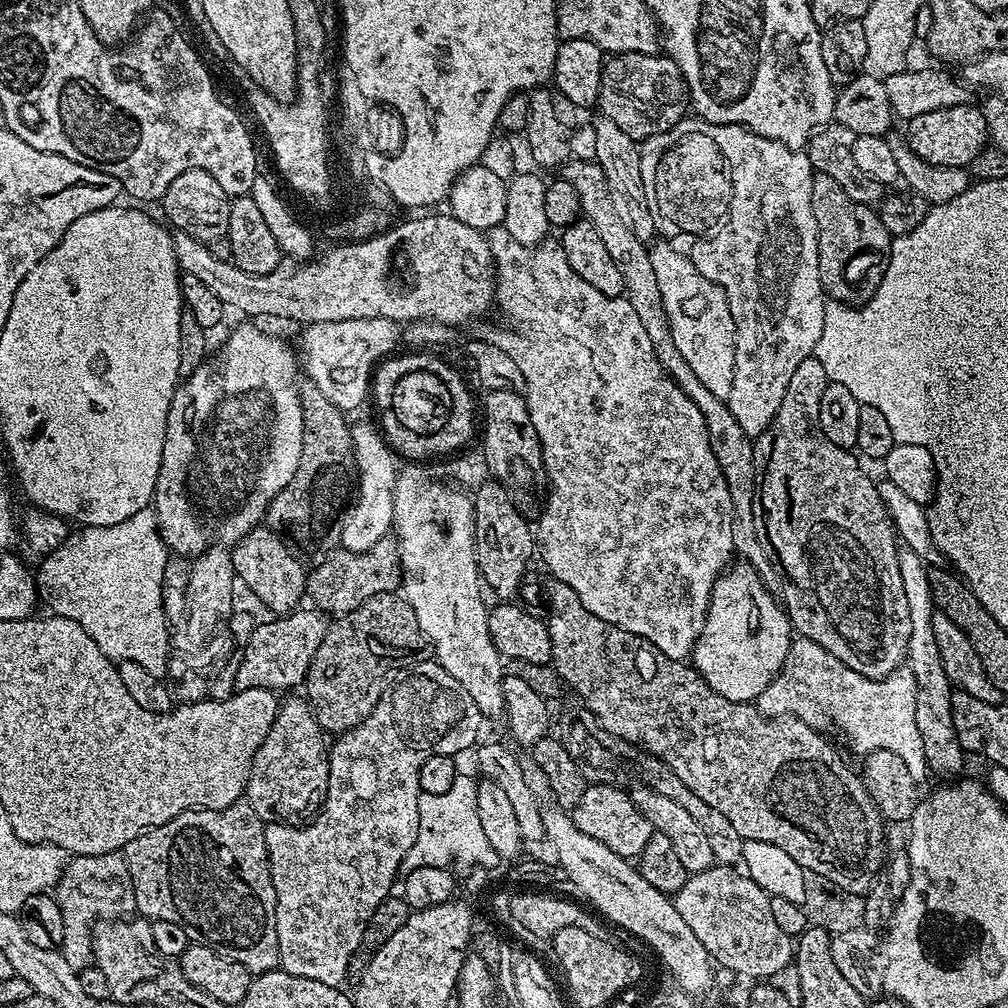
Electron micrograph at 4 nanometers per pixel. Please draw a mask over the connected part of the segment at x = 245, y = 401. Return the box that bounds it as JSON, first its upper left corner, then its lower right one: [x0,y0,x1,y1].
[154,322,304,557]

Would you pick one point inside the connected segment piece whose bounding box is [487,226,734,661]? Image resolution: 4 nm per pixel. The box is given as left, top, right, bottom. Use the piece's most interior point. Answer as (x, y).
(638, 522)

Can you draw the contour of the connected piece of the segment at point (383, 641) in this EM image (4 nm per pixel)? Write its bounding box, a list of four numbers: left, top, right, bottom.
[304,592,416,736]

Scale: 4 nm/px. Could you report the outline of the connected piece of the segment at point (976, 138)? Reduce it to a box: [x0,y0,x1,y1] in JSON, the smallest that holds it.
[906,102,990,167]

